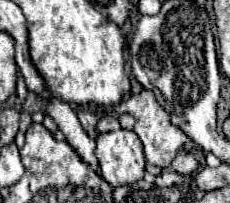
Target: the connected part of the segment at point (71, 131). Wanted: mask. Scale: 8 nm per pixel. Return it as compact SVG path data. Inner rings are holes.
M49 98L47 114L57 122L59 130L65 134L67 142L77 150L77 154L81 154L81 158L85 162L89 162L89 166L93 166L95 172L99 172L97 170L97 158L95 158L95 140L91 140L85 134L85 130L81 128L81 122L79 122L73 106L63 102L63 100Z

